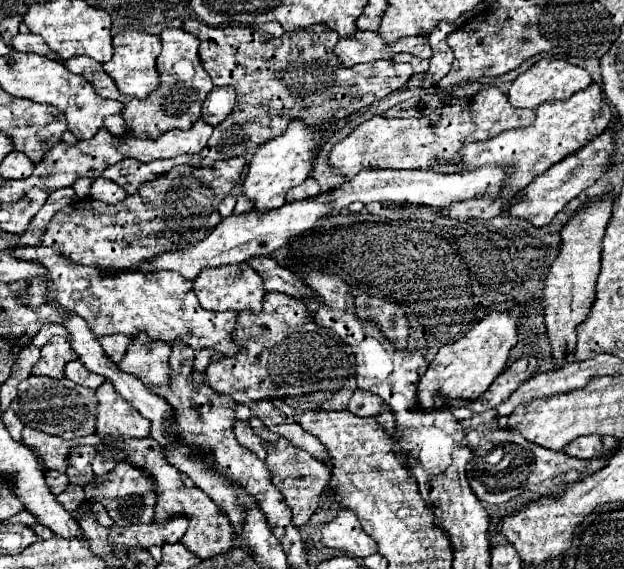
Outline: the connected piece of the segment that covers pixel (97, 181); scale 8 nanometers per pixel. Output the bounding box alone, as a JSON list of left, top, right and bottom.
[90,177,124,204]

